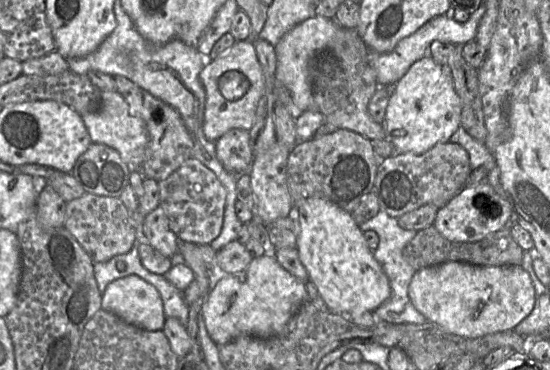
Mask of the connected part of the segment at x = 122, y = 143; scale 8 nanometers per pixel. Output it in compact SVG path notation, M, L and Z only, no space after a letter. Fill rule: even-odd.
M101 91L101 106L96 112L81 115L93 143L102 143L117 150L126 164L142 164L148 143L144 121L130 112L124 98L116 91Z

